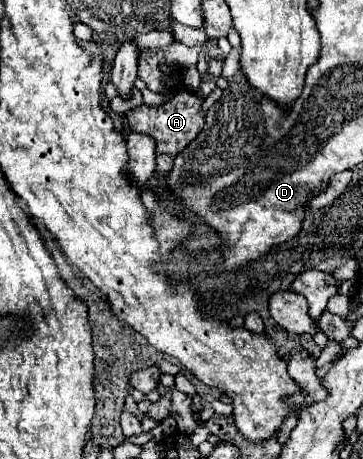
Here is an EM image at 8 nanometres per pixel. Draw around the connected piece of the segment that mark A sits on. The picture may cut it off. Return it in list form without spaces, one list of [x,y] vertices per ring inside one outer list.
[[[163,60],[161,64],[161,72],[165,74],[165,80],[167,80],[167,88],[161,92],[167,96],[167,102],[161,104],[161,106],[149,106],[149,104],[141,104],[139,108],[133,108],[129,110],[129,124],[131,124],[131,130],[133,132],[139,132],[139,134],[147,134],[155,140],[157,144],[157,154],[179,154],[201,130],[205,118],[203,118],[203,112],[201,112],[201,106],[203,106],[203,100],[201,96],[197,96],[193,90],[189,90],[185,84],[183,84],[183,70],[173,70],[173,64]]]

